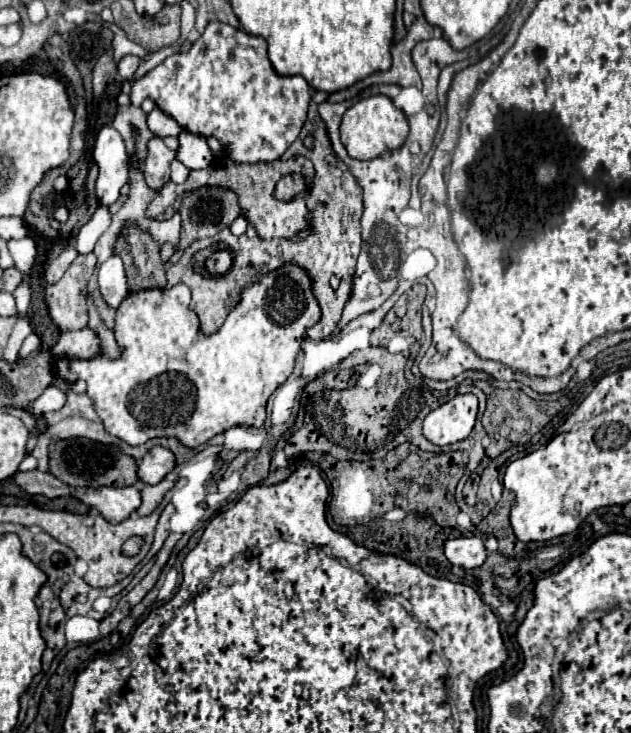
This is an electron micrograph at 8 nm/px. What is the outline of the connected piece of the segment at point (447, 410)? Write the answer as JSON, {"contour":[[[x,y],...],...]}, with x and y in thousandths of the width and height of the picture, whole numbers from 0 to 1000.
{"contour":[[[726,538],[672,570],[672,595],[694,608],[729,603],[748,589],[754,562],[758,543],[751,538]]]}

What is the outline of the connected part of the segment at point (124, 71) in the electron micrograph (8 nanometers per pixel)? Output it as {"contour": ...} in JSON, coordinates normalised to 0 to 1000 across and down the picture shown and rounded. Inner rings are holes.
{"contour":[[[197,76],[187,87],[187,101],[193,101],[197,109],[209,109],[216,93],[219,93],[219,79],[216,76]]]}

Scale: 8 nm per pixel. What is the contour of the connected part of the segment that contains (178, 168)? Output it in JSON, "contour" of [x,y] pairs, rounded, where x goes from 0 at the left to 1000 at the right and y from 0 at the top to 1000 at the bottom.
{"contour":[[[276,218],[269,229],[273,229],[273,248],[276,248],[276,251],[288,251],[288,248],[298,243],[298,235],[301,235],[301,232],[298,232],[288,221]]]}

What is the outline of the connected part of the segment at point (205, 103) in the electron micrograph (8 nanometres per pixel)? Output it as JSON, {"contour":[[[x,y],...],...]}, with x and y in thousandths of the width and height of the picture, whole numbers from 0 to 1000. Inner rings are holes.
{"contour":[[[333,30],[323,46],[304,60],[298,71],[279,71],[235,101],[209,112],[209,145],[222,145],[228,134],[241,134],[247,145],[273,158],[295,180],[314,186],[342,186],[358,199],[358,216],[371,221],[431,221],[441,218],[453,202],[472,188],[485,164],[491,142],[491,117],[479,104],[441,104],[422,74],[422,55],[396,49],[380,38],[355,30]]]}

